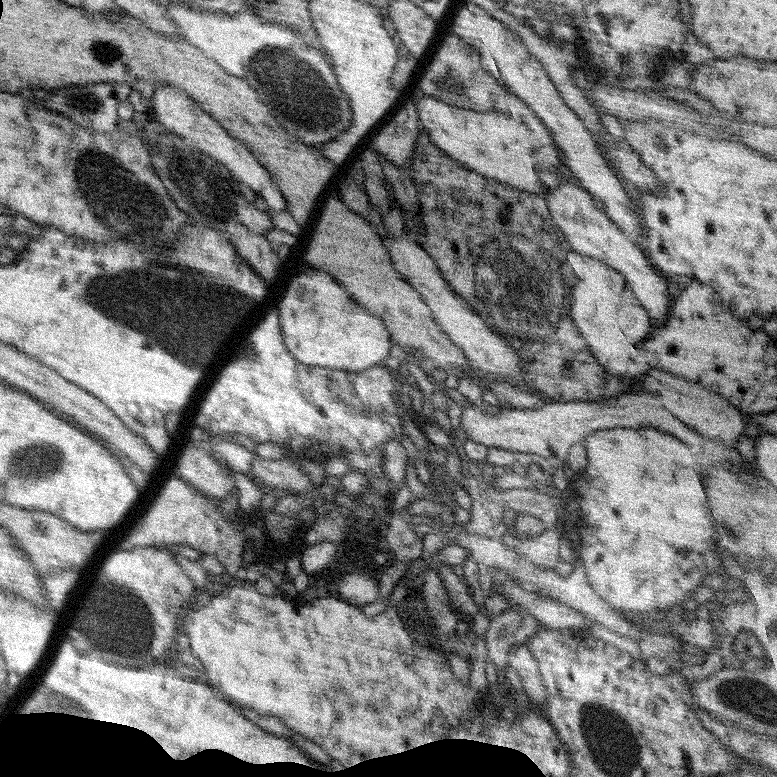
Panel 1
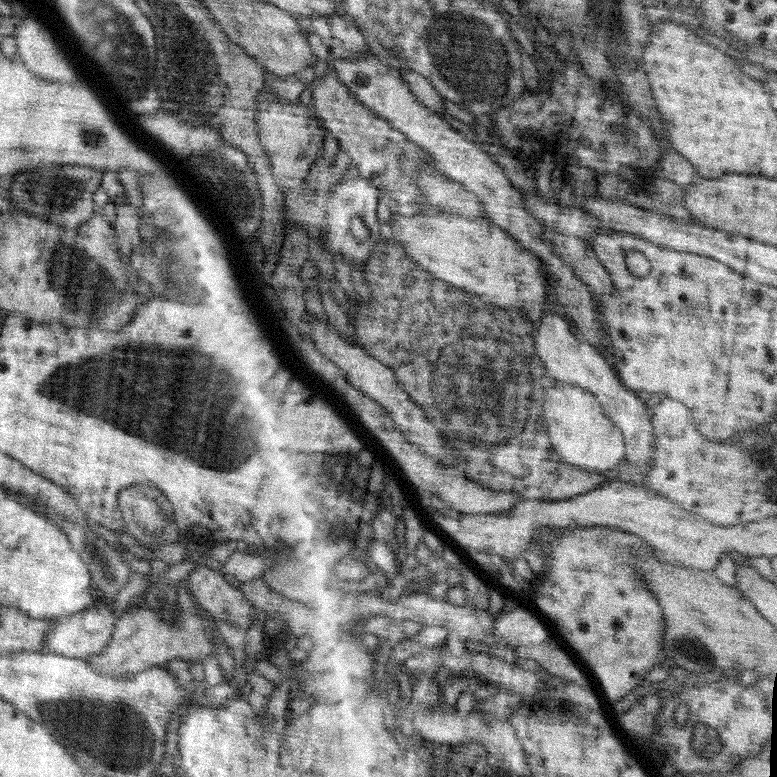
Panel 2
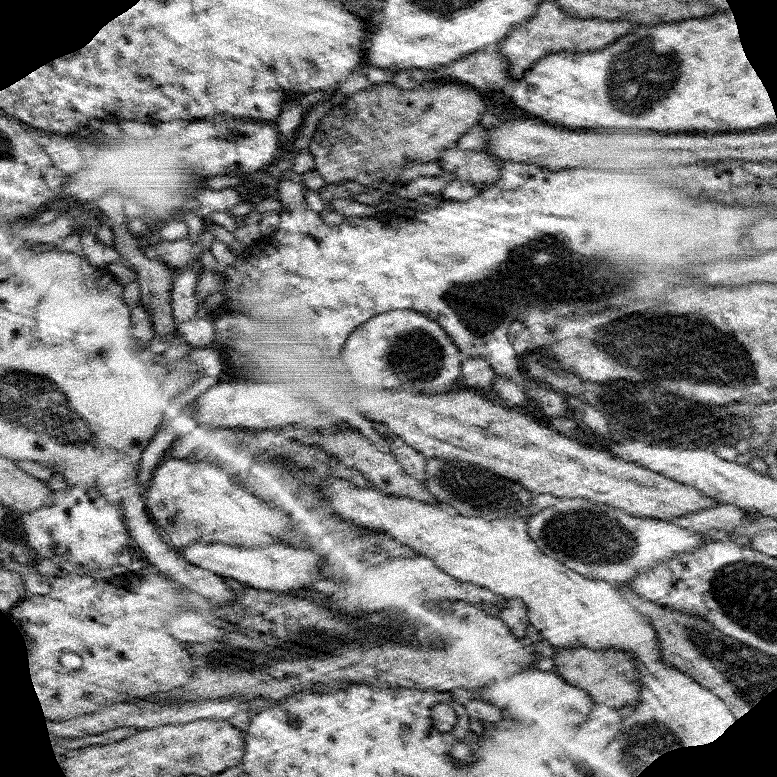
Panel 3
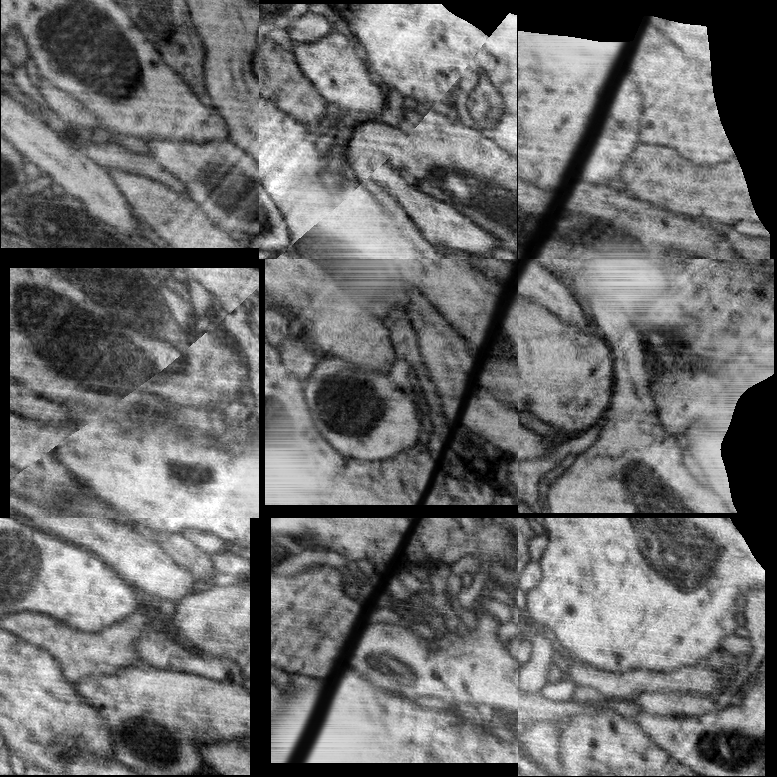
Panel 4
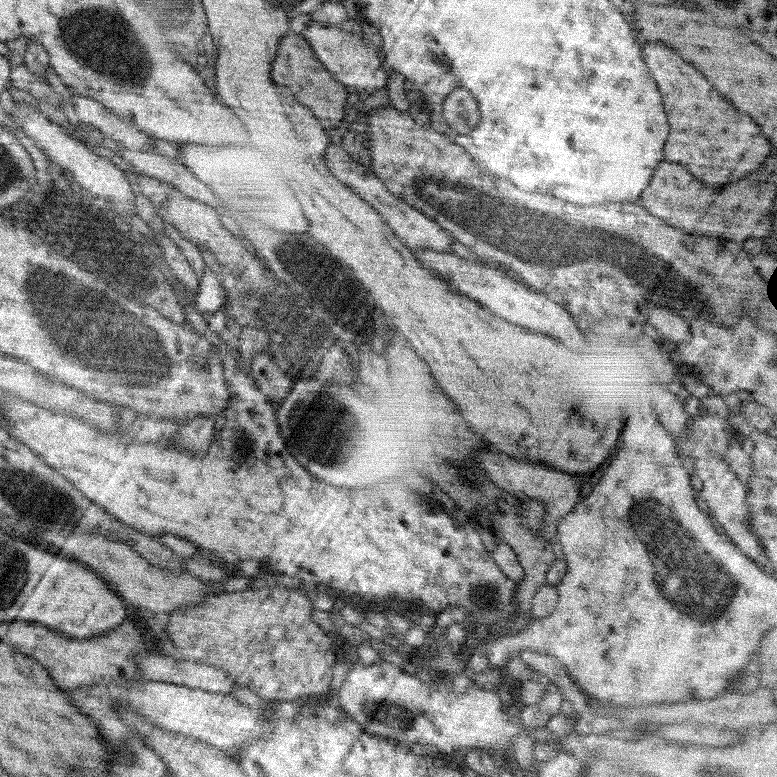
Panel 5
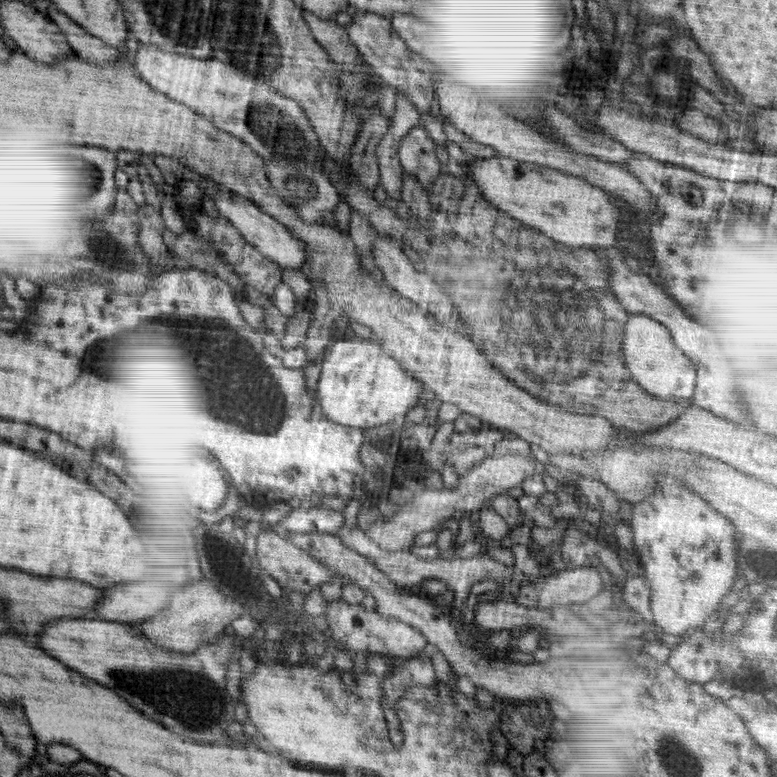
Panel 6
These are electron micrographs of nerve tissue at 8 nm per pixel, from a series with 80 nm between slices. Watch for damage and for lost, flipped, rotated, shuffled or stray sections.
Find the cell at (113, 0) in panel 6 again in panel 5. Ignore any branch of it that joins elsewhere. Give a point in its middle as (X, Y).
(91, 112)

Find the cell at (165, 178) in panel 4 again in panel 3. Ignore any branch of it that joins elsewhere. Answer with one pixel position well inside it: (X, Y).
(725, 517)

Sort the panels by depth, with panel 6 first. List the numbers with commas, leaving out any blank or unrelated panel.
6, 2, 1, 3, 4, 5

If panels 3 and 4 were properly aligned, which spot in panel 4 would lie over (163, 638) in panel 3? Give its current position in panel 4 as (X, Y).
(664, 271)

